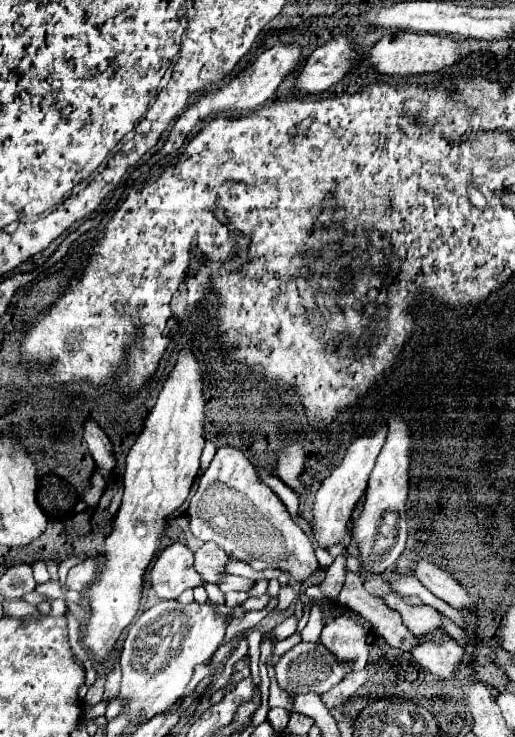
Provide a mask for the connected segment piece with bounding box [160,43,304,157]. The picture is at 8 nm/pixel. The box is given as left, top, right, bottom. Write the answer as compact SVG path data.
M278 43L278 45L270 47L270 49L266 49L264 53L260 53L258 59L256 59L256 63L248 65L244 71L240 71L230 83L222 86L220 89L202 95L196 103L192 103L192 105L176 119L176 123L174 123L174 127L172 127L166 143L164 143L164 147L160 149L160 155L164 157L164 155L168 155L168 153L178 151L178 149L184 145L184 141L186 141L188 133L192 131L192 127L194 127L198 121L204 121L210 113L216 113L216 111L220 111L220 109L255 109L264 105L264 101L268 101L268 99L276 93L276 89L280 87L280 83L284 81L284 77L288 77L290 73L294 73L294 71L298 69L300 61L304 61L304 51L302 51L300 45L284 45L284 43Z

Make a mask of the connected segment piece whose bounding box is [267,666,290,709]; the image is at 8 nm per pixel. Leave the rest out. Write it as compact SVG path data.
M267 666L268 676L270 678L270 707L290 707L290 697L280 689L275 679L275 671L273 667Z

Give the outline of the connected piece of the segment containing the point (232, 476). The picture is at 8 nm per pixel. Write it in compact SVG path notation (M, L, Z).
M218 449L190 501L188 517L194 537L216 543L230 559L248 563L256 571L280 569L294 581L304 583L320 569L308 535L294 523L284 503L260 481L252 463L238 449Z

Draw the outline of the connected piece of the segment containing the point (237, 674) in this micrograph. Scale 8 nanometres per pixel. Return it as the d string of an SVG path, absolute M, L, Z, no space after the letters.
M242 657L242 659L234 665L232 681L230 681L230 685L226 687L226 691L224 691L224 693L230 693L238 681L242 681L242 679L246 679L246 677L248 677L248 673L250 673L250 659L248 659L248 657Z

